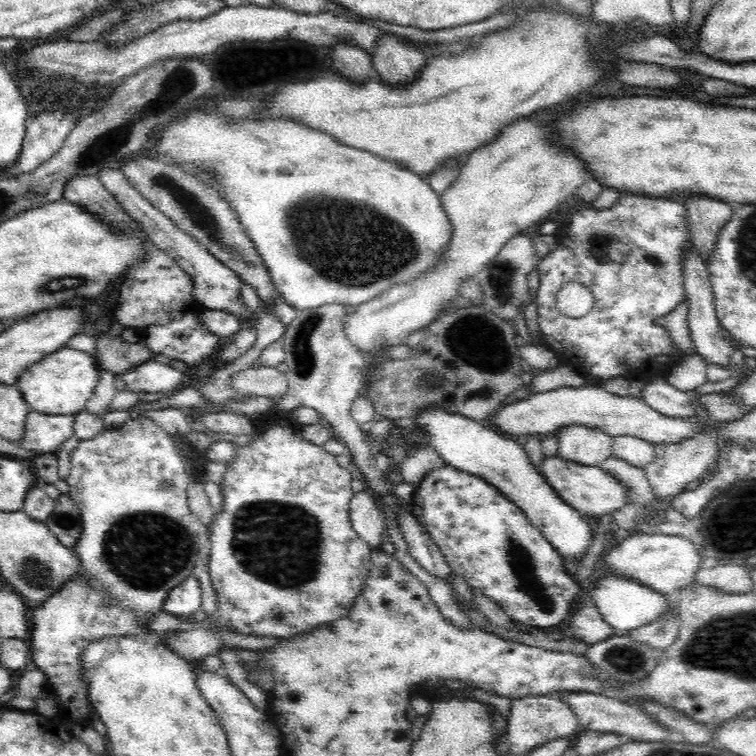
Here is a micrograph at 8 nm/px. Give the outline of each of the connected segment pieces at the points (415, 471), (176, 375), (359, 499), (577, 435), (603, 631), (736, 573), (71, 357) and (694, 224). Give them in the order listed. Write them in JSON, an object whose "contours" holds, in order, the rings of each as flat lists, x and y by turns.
{"contours":[[[417,446,412,454,404,458,400,470,404,483,418,486,427,473,446,465,447,463,440,457,440,454,437,454,436,450,432,450,432,447,419,448]],[[146,360,138,366,122,373,120,376,126,388,134,392,168,392,174,393,185,386,185,374,176,371,164,363]],[[368,490,356,492,350,501,350,521,356,534,368,544,372,552,383,543,386,533,384,512]],[[570,424,553,435,559,443,556,456,569,462,594,466,613,455,612,437,596,427]],[[591,603,580,606,571,616,570,628,574,636,582,638,588,644,594,644,613,637,617,632]],[[720,564,712,568,699,568,695,583,708,586,723,594,748,594,754,583,746,565]],[[62,347,36,364,28,366,18,380,24,400,40,413,76,415,86,408,100,380,99,366,93,354]],[[701,194,685,195,682,200,688,213,692,245,701,260,708,264,708,258,712,257,712,252,716,250,716,238,730,220,734,206]]]}

